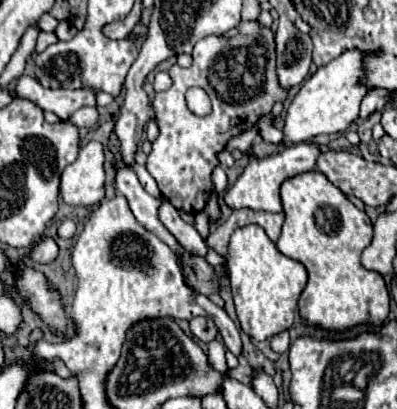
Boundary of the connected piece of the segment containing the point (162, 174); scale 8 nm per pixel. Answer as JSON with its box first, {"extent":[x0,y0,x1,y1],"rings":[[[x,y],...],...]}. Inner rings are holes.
{"extent":[146,22,286,214],"rings":[[[240,22],[238,30],[238,36],[230,40],[208,36],[196,42],[192,50],[194,64],[190,68],[172,66],[168,70],[172,86],[156,94],[152,102],[160,134],[152,142],[146,168],[156,180],[162,196],[188,214],[204,210],[212,192],[210,174],[218,166],[216,154],[226,142],[252,128],[262,114],[268,114],[276,102],[286,98],[286,90],[276,84],[274,32],[258,26],[258,22]],[[190,86],[200,86],[210,96],[212,112],[208,116],[194,116],[188,110],[184,94]]]}

